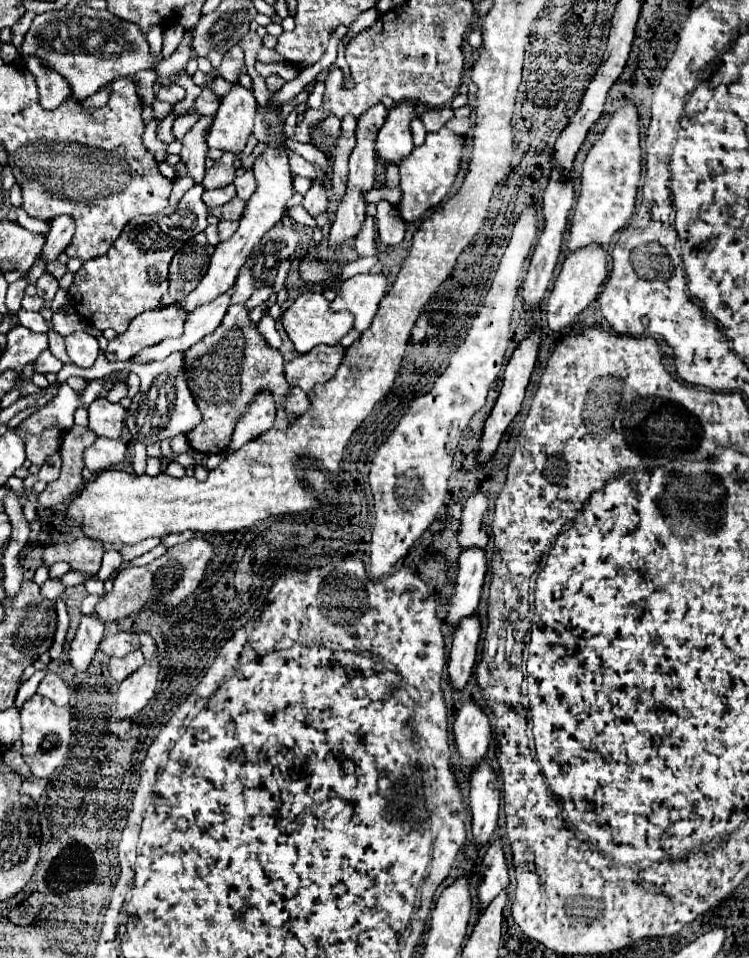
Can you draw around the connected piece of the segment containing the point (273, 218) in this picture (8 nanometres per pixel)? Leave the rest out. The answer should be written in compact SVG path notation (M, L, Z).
M269 76L269 78L265 78L265 82L267 82L267 90L269 90L269 108L263 110L263 112L265 112L265 122L269 126L269 136L265 140L265 144L267 144L265 152L253 164L253 172L255 172L255 178L257 178L257 190L249 198L249 202L245 206L245 212L243 212L243 218L239 220L239 228L233 234L233 238L231 240L223 240L223 242L219 242L215 246L215 252L211 256L211 266L209 266L207 274L203 276L203 280L199 282L199 286L183 302L179 302L187 312L195 310L197 306L201 306L205 302L211 302L211 298L215 300L217 296L221 296L223 292L227 292L235 284L235 278L237 278L243 262L247 260L249 252L263 238L263 234L267 230L271 230L283 218L285 204L287 204L287 200L295 192L293 190L293 172L289 168L289 154L285 150L285 142L281 138L281 132L277 128L277 122L281 120L281 108L283 108L283 104L273 100L275 92L279 92L285 82L279 76Z

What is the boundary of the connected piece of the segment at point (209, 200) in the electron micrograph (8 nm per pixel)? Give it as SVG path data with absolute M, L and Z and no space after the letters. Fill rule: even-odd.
M223 186L223 188L215 188L215 190L205 190L203 192L203 202L207 208L217 208L223 206L225 202L229 202L235 196L235 186Z

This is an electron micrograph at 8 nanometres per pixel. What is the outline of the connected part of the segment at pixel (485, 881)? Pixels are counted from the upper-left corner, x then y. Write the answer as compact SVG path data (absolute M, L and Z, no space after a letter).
M495 840L483 862L481 862L481 882L477 886L477 898L479 898L479 914L493 902L493 898L509 884L509 868L505 862L505 854L501 848L501 842Z

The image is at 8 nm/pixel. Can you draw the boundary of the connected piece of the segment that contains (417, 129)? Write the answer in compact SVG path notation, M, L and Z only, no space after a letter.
M415 118L415 120L411 122L411 134L413 134L413 144L415 144L415 146L421 146L421 144L425 142L427 130L425 130L425 126L423 126L423 122L421 122L419 118Z

